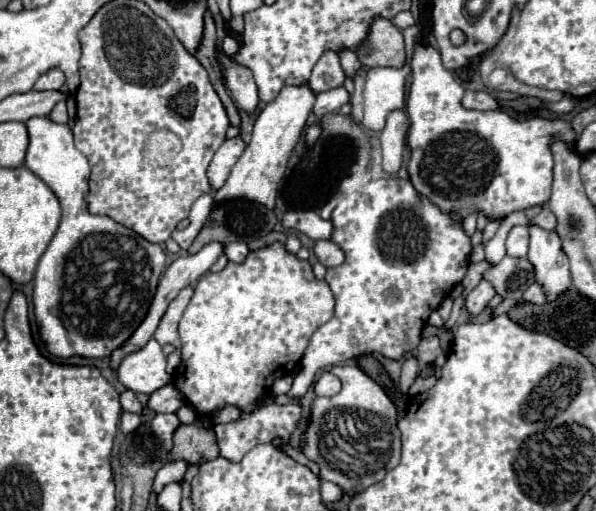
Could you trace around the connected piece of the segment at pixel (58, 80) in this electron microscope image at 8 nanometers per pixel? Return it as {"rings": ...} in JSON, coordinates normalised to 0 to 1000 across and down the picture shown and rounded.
{"rings":[[[91,133],[91,137],[81,137],[77,145],[70,145],[57,168],[57,176],[64,180],[74,180],[74,176],[101,176],[107,168],[107,145]]]}

